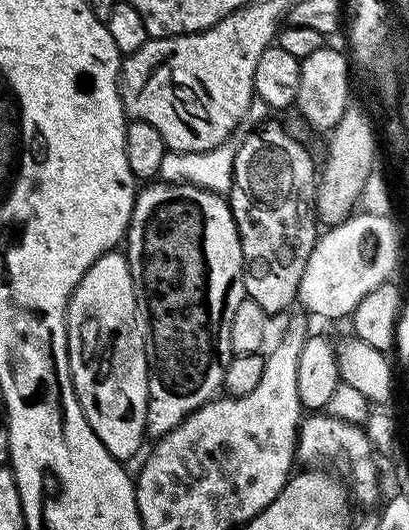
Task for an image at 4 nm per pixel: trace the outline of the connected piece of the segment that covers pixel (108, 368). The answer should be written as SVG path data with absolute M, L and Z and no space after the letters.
M110 252L104 254L99 260L95 260L95 264L91 264L91 268L85 273L83 280L71 296L69 308L65 312L65 327L67 328L67 348L69 349L69 371L75 388L75 396L83 408L83 416L87 420L87 424L91 424L95 436L99 436L99 440L103 440L103 448L107 448L107 452L111 452L111 456L115 456L118 462L128 463L128 458L133 458L140 452L141 441L147 438L145 421L149 415L149 357L145 354L145 336L139 321L137 297L131 280L131 268L124 253Z

